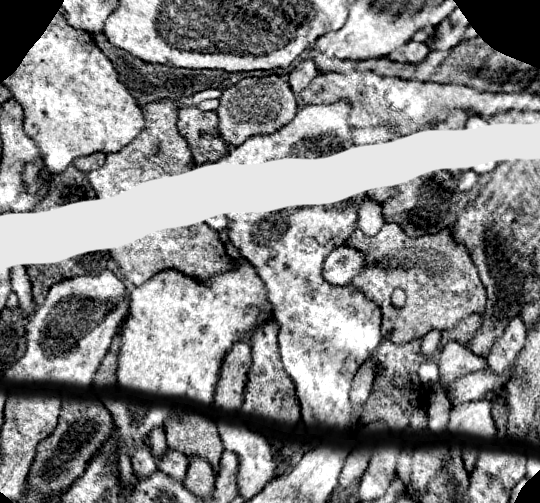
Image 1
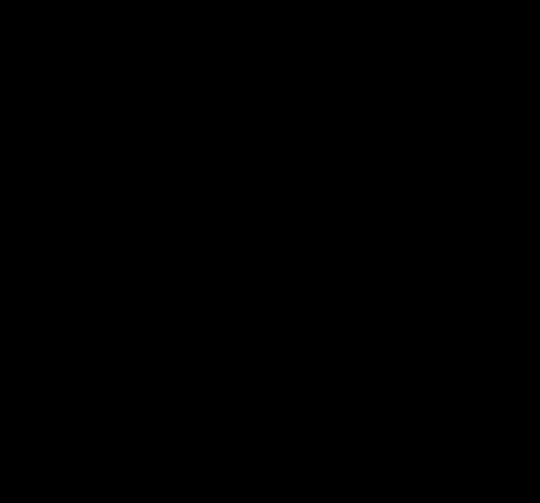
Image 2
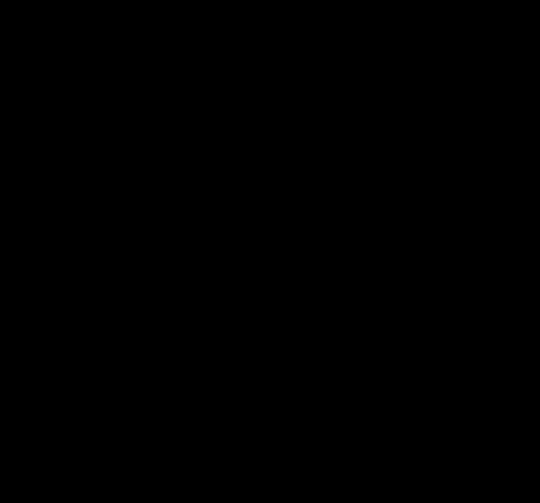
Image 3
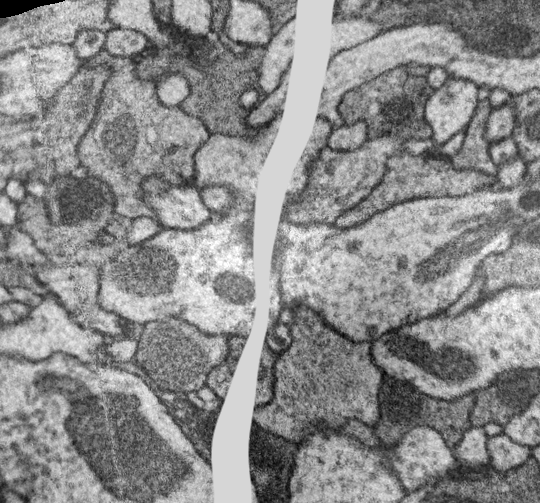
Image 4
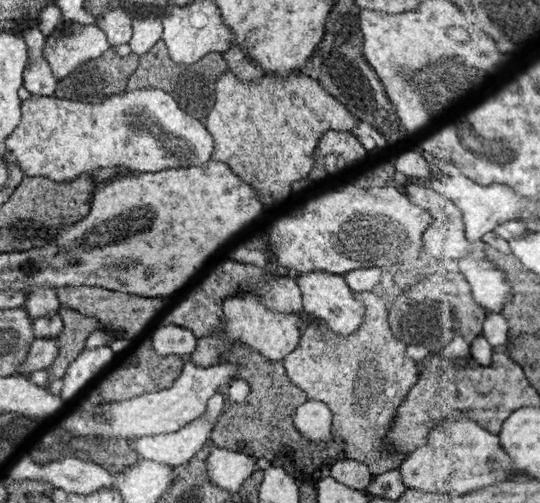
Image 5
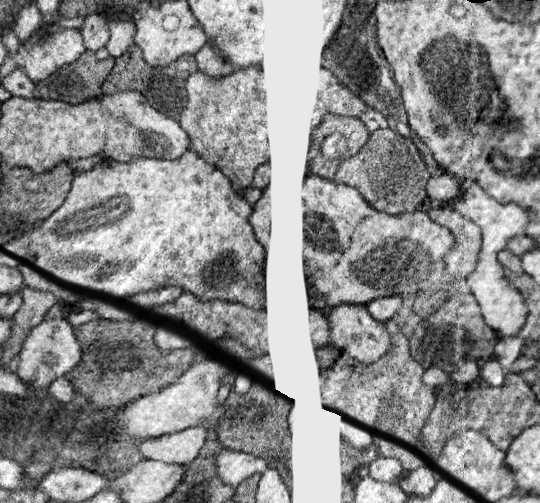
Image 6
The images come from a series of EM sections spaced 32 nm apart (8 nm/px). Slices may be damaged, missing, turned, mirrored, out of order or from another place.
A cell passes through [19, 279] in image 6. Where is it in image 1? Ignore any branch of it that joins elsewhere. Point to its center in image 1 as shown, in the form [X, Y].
[158, 443]

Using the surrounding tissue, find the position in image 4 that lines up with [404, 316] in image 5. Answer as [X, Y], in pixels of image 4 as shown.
[95, 202]

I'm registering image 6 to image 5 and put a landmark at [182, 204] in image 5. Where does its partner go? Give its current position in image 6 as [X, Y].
[154, 193]

